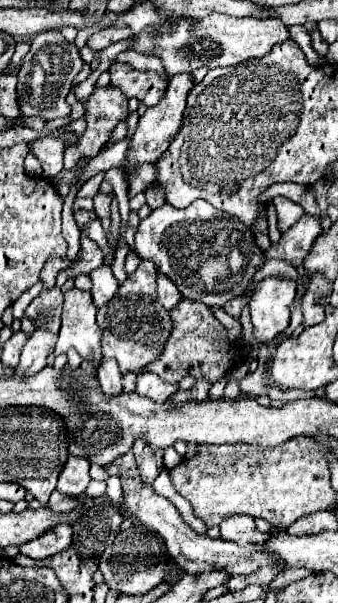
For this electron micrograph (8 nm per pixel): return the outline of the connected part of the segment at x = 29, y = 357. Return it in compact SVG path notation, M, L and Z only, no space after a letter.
M36 329L24 349L22 349L22 357L20 357L20 363L16 367L16 373L18 375L34 375L38 371L42 371L46 367L46 357L54 351L56 347L56 335L48 333L48 331L42 331L42 329Z

